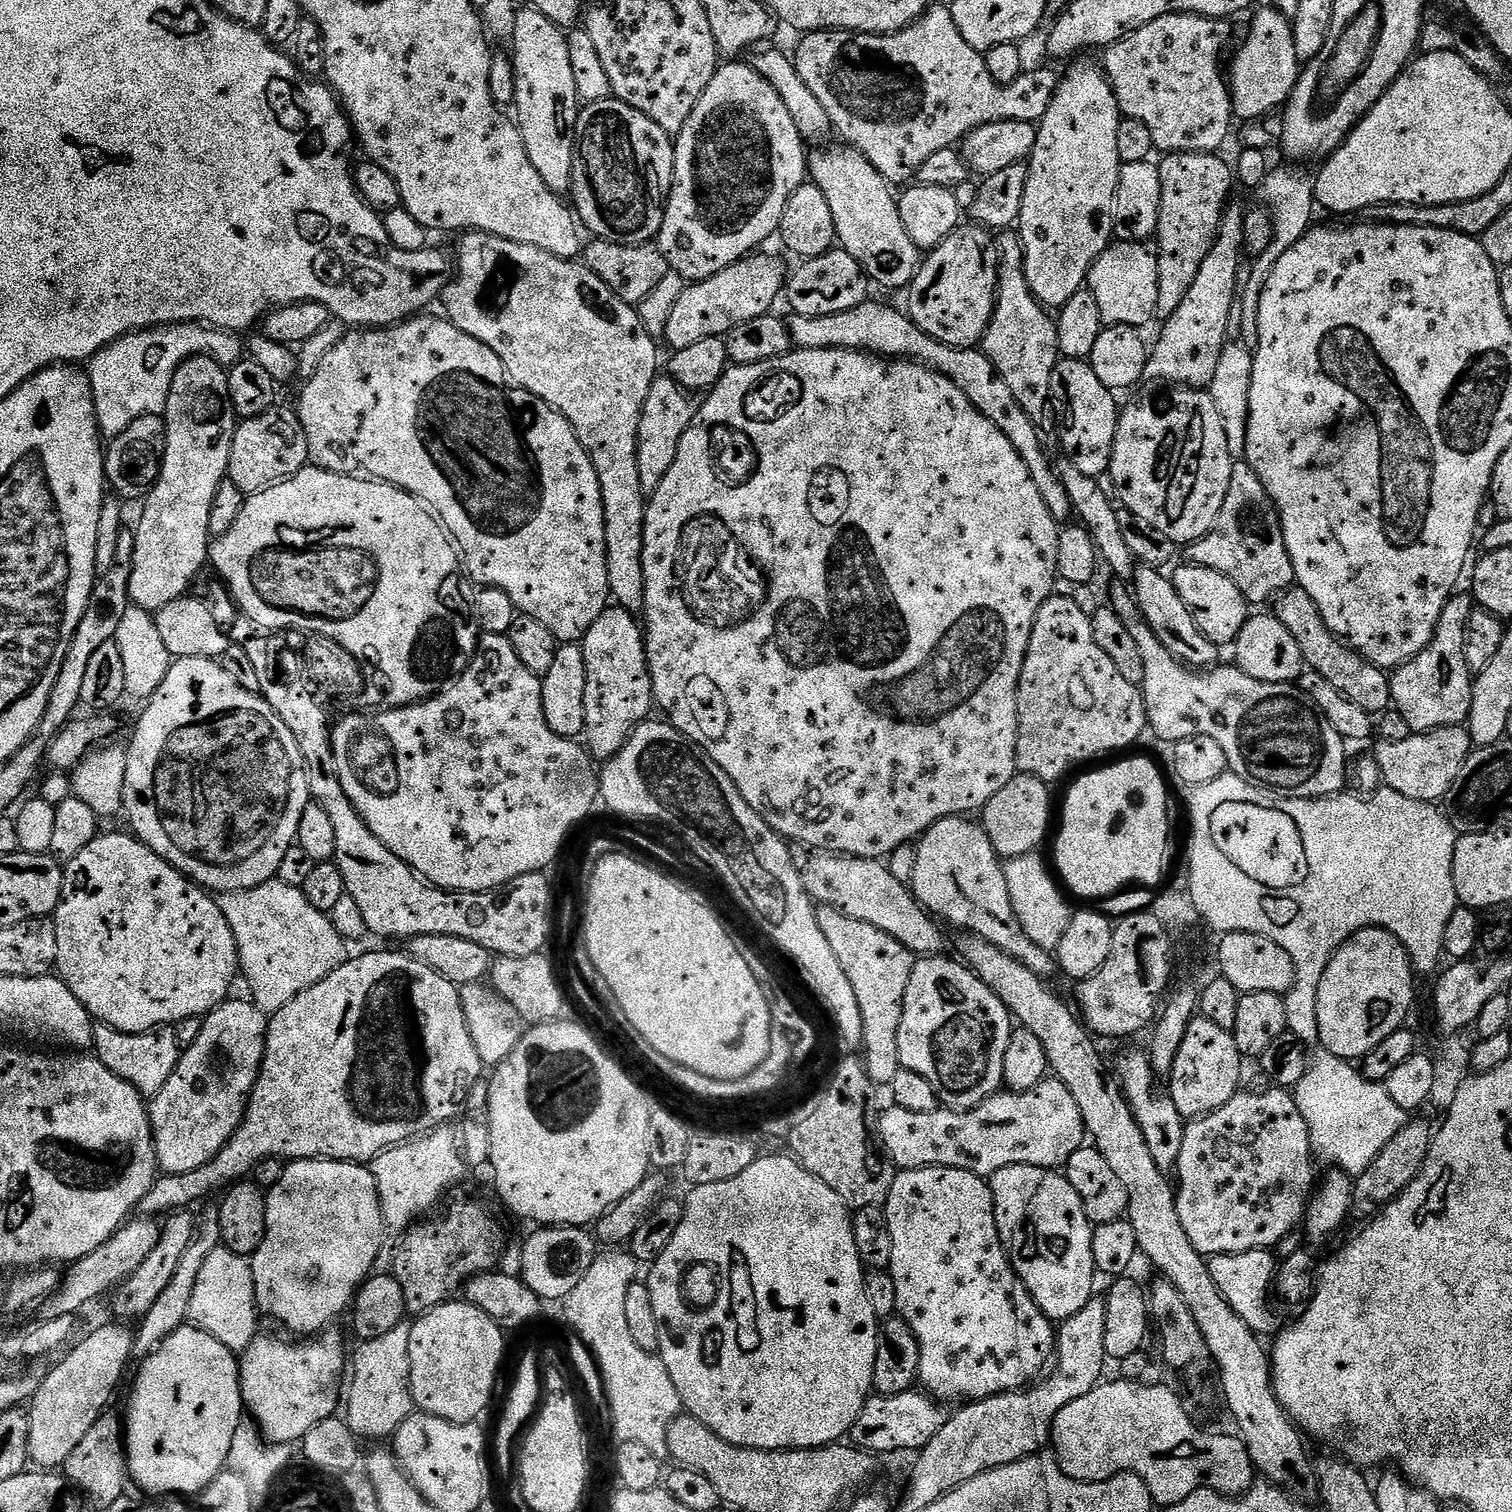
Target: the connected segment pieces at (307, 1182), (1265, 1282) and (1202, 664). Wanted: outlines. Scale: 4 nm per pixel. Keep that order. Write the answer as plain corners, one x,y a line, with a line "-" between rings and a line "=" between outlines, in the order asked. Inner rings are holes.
294,1160
285,1167
280,1181
274,1187
267,1189
266,1202
266,1238
262,1238
262,1246
258,1246
255,1259
258,1261
258,1284
261,1289
268,1288
272,1296
276,1296
276,1312
280,1316
288,1316
288,1328
292,1332
300,1332
301,1337
308,1338
319,1334
332,1324
340,1315
351,1309
356,1292
365,1280
373,1275
378,1254
385,1247
386,1229
382,1218
382,1206
378,1198
378,1186
374,1182
371,1167
351,1160
=
1255,1248
1238,1254
1222,1254
1208,1260
1210,1278
1214,1278
1214,1286
1218,1286
1222,1298
1226,1298
1234,1314
1238,1314
1238,1318
1242,1318
1246,1326
1250,1326
1258,1334
1277,1331
1276,1316
1272,1313
1271,1302
1268,1301
1268,1292
1270,1296
1274,1288
1277,1267
1276,1256
1267,1248
=
1140,566
1134,572
1134,595
1138,606
1144,615
1144,621
1154,630
1158,642
1174,654
1176,660
1181,660
1183,664
1197,670
1207,670
1217,663
1217,645
1210,642
1198,630
1198,622
1194,622
1194,614
1182,602
1178,590
1173,586
1171,579
1167,575
1163,576
1161,569
1156,566

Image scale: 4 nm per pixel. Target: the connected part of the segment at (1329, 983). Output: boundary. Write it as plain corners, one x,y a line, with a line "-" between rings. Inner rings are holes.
1363,928
1351,936
1330,958
1326,974
1318,986
1318,1044
1321,1049
1349,1062
1363,1061
1374,1046
1381,1044
1394,1030
1405,1027
1408,1011
1413,1010
1418,987
1408,951
1385,928

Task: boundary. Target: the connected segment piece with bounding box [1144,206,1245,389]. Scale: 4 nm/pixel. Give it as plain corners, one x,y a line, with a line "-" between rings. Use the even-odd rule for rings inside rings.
1229,206
1224,209
1224,217
1220,223
1220,233
1216,236
1214,246
1210,246
1210,254
1206,254
1206,259
1202,261
1202,267
1198,269
1198,274
1194,278
1194,283
1190,285
1190,291
1186,293
1186,298
1182,298
1182,306
1170,314
1168,320
1163,321
1160,337
1156,340
1156,345
1151,345
1148,354
1148,365
1144,371
1144,380
1169,380
1172,386
1187,386
1189,388
1203,389
1211,385
1214,378
1214,370
1218,370
1218,358
1222,358
1224,349
1229,343
1230,337
1227,332
1227,322
1230,320
1230,310
1238,300
1238,289
1242,284
1242,272
1240,276
1240,256
1243,255
1244,239
1242,230
1244,229
1245,209

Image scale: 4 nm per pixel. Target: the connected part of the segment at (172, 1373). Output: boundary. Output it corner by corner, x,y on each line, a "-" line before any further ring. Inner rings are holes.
185,1326
174,1330
174,1334
170,1334
150,1355
143,1357
139,1363
140,1369
136,1372
136,1381
133,1382
132,1389
128,1392
128,1409
122,1412
124,1447
128,1458
128,1475
131,1483
133,1485
136,1483
144,1492
153,1492
156,1495
153,1497
156,1498
191,1498
206,1486
210,1486
210,1482
214,1482
214,1478
225,1471
234,1432
246,1416
244,1399
240,1393
237,1353
231,1352
226,1346
219,1344
213,1336
206,1334
202,1329
195,1326

